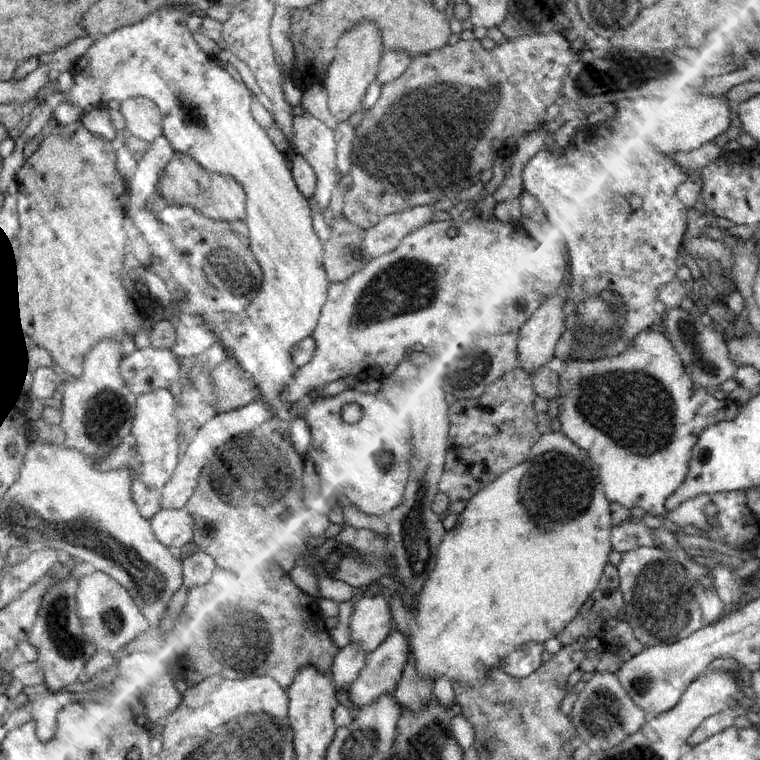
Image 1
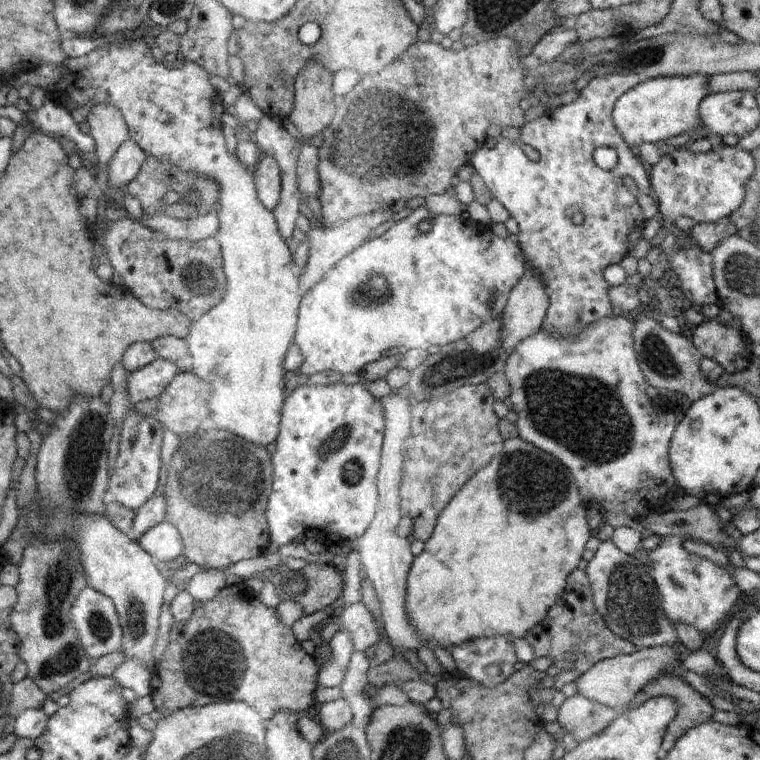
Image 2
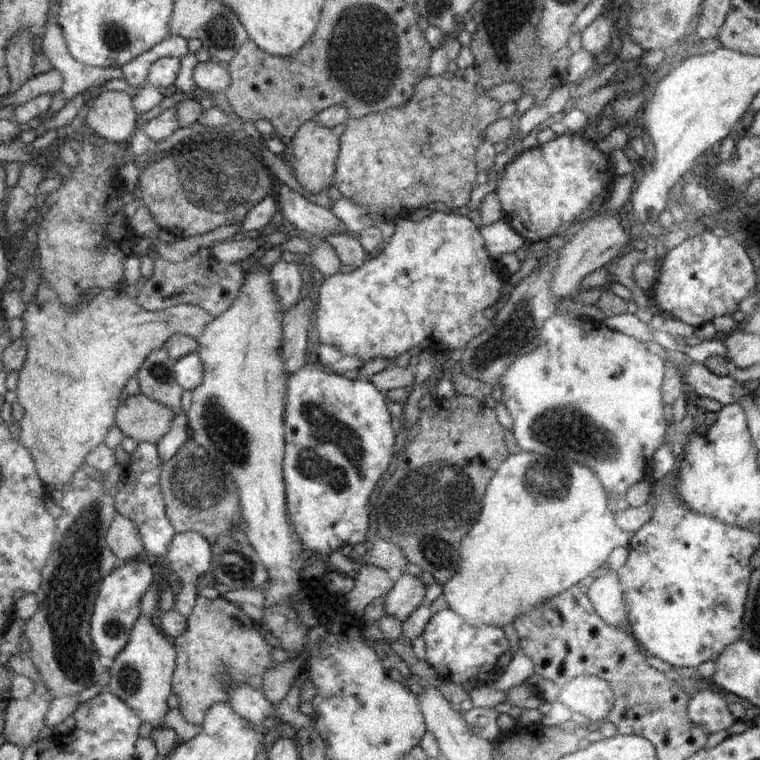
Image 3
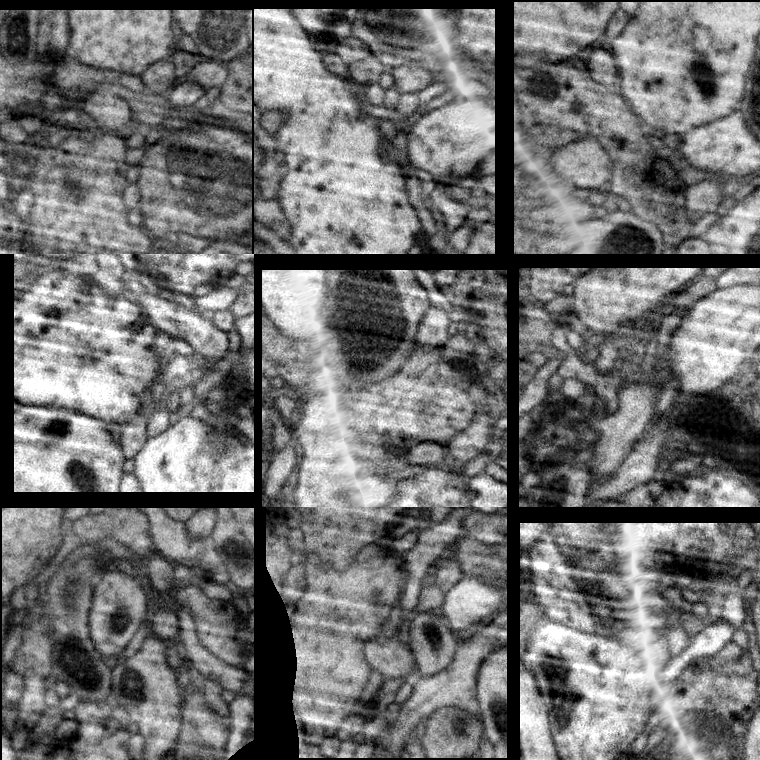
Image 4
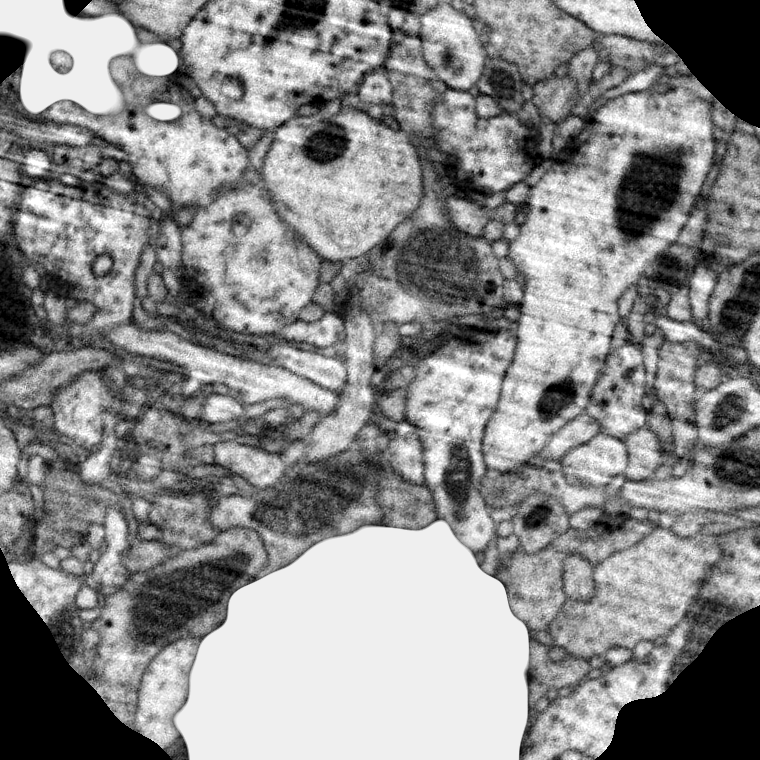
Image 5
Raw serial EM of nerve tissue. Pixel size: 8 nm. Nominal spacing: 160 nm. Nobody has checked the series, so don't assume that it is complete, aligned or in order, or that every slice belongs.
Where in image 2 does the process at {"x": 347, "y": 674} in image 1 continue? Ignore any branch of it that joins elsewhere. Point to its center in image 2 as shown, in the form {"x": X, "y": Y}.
{"x": 333, "y": 670}

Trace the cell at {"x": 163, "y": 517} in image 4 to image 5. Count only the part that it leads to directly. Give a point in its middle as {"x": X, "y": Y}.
{"x": 616, "y": 403}

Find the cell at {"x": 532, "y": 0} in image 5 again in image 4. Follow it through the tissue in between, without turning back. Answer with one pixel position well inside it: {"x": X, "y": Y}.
{"x": 521, "y": 238}

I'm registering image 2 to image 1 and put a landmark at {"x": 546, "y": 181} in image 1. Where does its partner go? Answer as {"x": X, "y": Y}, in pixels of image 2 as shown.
{"x": 510, "y": 177}

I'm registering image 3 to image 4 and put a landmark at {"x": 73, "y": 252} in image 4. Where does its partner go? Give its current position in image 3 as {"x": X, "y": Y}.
{"x": 77, "y": 249}

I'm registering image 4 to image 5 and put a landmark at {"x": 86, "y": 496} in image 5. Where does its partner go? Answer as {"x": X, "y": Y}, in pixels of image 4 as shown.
{"x": 502, "y": 348}

